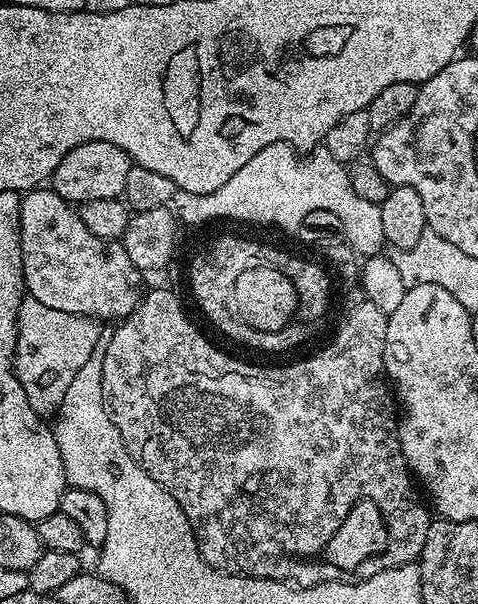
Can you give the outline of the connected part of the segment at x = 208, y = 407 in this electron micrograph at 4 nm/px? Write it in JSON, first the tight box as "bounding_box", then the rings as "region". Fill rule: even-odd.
{"bounding_box":[102,287,432,587],"region":[[[162,287],[155,291],[147,290],[132,314],[121,320],[115,326],[118,328],[111,333],[110,339],[108,335],[105,340],[102,388],[106,398],[106,410],[109,411],[116,429],[120,429],[120,437],[124,437],[124,445],[136,465],[140,465],[144,473],[152,477],[152,481],[168,489],[180,509],[184,509],[184,517],[188,517],[194,530],[198,551],[204,561],[208,561],[208,565],[212,565],[217,571],[226,571],[229,575],[247,575],[253,579],[289,581],[299,587],[315,587],[317,583],[357,583],[360,579],[371,579],[376,573],[384,573],[384,569],[415,562],[421,556],[432,515],[423,496],[416,490],[415,480],[402,456],[402,446],[398,440],[399,416],[396,414],[396,399],[384,374],[384,337],[388,333],[388,317],[380,309],[376,309],[376,305],[365,301],[359,303],[359,307],[339,325],[334,340],[323,351],[318,351],[299,363],[290,363],[287,367],[257,367],[254,363],[245,363],[242,359],[225,355],[198,332],[197,325],[186,316],[181,301]],[[361,499],[370,499],[370,523],[362,527],[363,540],[339,539],[350,510]]]}

